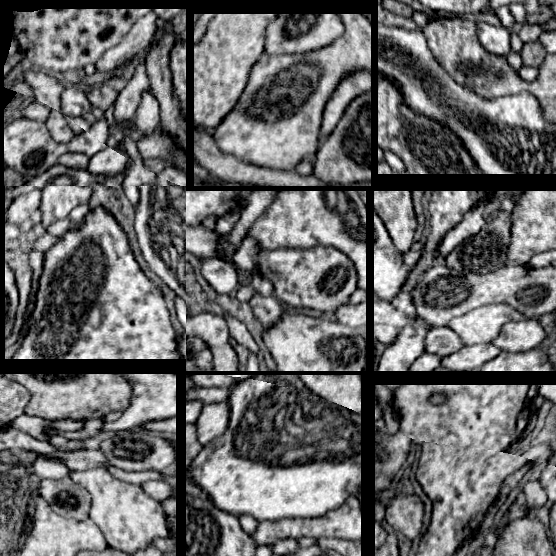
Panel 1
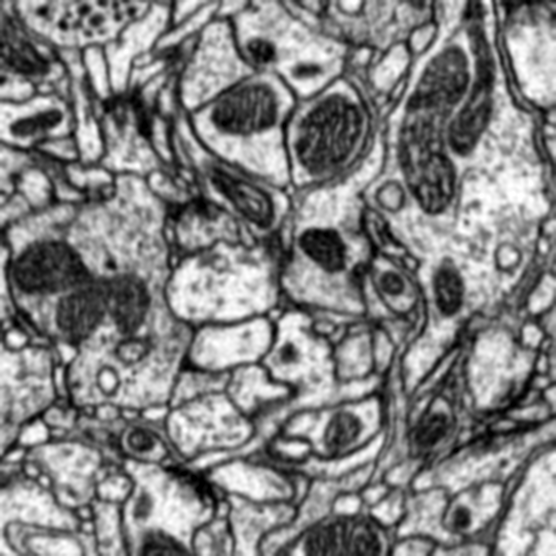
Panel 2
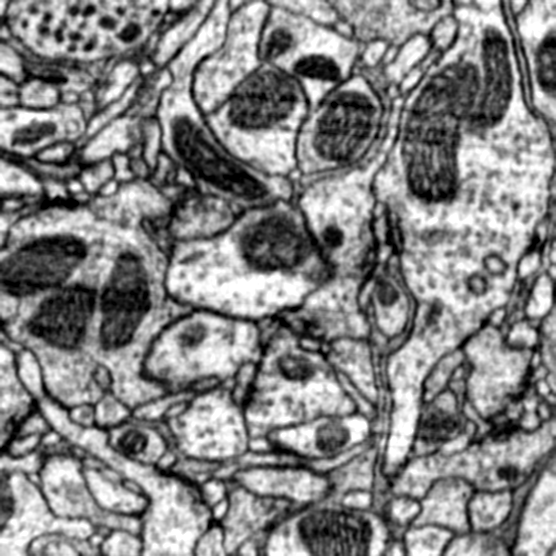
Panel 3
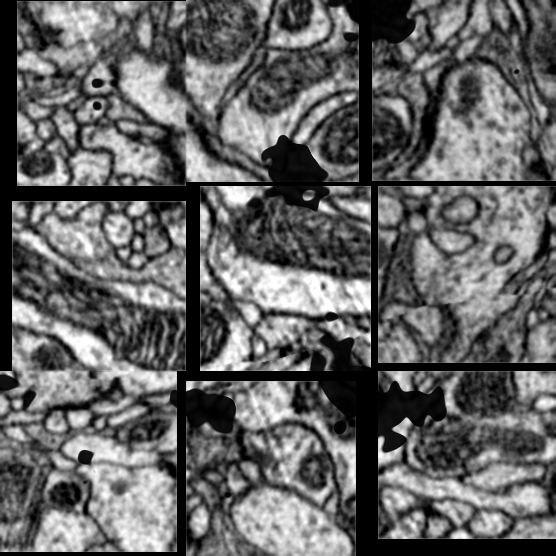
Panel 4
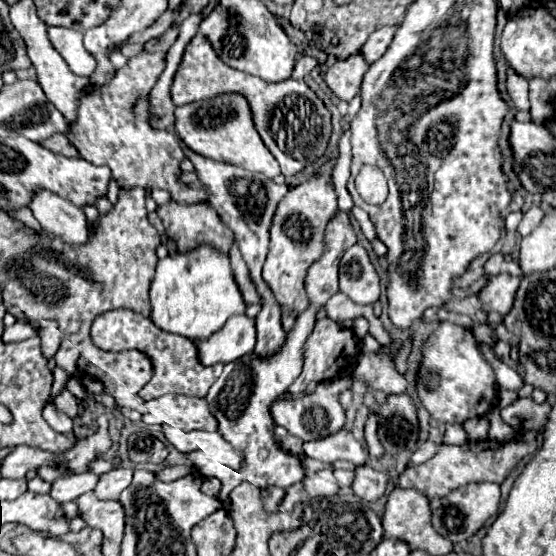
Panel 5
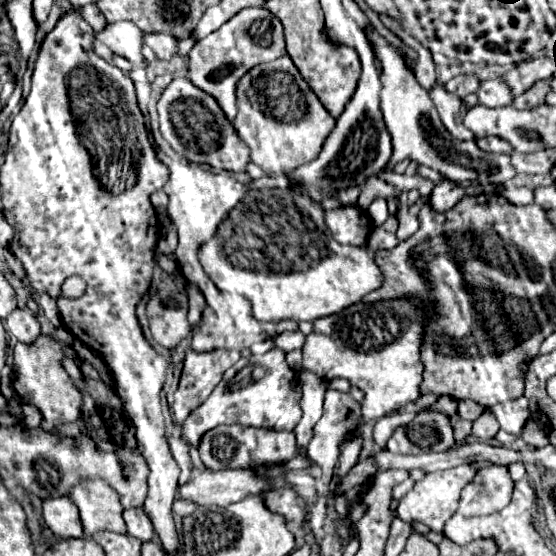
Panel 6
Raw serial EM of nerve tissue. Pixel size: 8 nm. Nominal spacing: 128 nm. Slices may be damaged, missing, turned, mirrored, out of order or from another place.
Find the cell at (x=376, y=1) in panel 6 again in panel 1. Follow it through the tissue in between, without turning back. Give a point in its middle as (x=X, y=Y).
(x=143, y=31)

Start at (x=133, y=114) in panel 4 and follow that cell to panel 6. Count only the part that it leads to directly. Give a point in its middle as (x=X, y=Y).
(x=462, y=85)

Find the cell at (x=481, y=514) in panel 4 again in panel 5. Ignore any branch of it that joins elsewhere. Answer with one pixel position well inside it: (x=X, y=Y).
(x=393, y=554)

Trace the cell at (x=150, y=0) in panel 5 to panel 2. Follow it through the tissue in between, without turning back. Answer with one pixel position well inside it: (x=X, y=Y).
(x=139, y=37)

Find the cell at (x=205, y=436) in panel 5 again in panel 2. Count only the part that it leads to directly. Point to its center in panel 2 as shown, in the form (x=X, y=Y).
(x=259, y=483)

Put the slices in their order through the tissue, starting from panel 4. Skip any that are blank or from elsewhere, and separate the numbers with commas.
4, 1, 6, 3, 2, 5

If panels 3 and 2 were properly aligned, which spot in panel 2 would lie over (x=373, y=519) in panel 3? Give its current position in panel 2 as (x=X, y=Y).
(x=366, y=531)

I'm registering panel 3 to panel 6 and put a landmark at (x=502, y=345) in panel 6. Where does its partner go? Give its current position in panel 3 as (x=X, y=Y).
(x=49, y=348)

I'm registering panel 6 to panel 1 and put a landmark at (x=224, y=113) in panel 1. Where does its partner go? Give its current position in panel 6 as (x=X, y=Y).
(x=313, y=105)

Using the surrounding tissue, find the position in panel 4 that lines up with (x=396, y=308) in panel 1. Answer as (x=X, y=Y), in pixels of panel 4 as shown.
(x=395, y=464)

